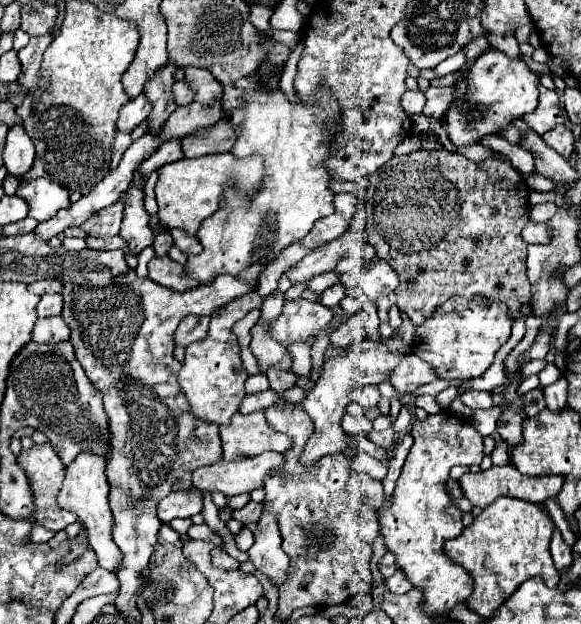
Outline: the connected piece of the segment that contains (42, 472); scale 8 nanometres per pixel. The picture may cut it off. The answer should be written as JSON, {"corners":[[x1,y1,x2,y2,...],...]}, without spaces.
{"corners":[[47,442,47,444,33,444,29,450,23,450,17,458,19,466,23,468,23,472,27,474,29,478,29,484,31,484,31,492,33,492,33,504,35,504,35,522,43,524,47,530,53,530,53,532,59,532,63,530,65,526,77,522,77,516,73,516,71,512,67,510,61,510,57,506,57,494,63,486,63,478,65,478,65,466,61,462,61,458,57,456,57,452,53,450,53,446]]}

